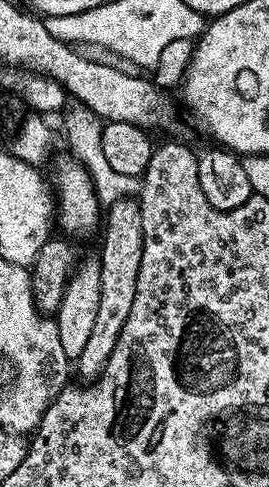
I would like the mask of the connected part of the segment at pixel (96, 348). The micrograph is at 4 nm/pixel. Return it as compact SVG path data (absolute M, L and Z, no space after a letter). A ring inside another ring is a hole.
M125 197L108 205L105 221L102 223L103 247L97 251L101 268L101 300L97 300L97 316L93 319L93 329L81 356L74 359L73 370L80 374L84 383L90 384L105 368L113 348L117 348L117 336L129 320L129 311L137 296L137 272L141 272L141 252L143 251L143 229L141 228L141 208L134 197Z

